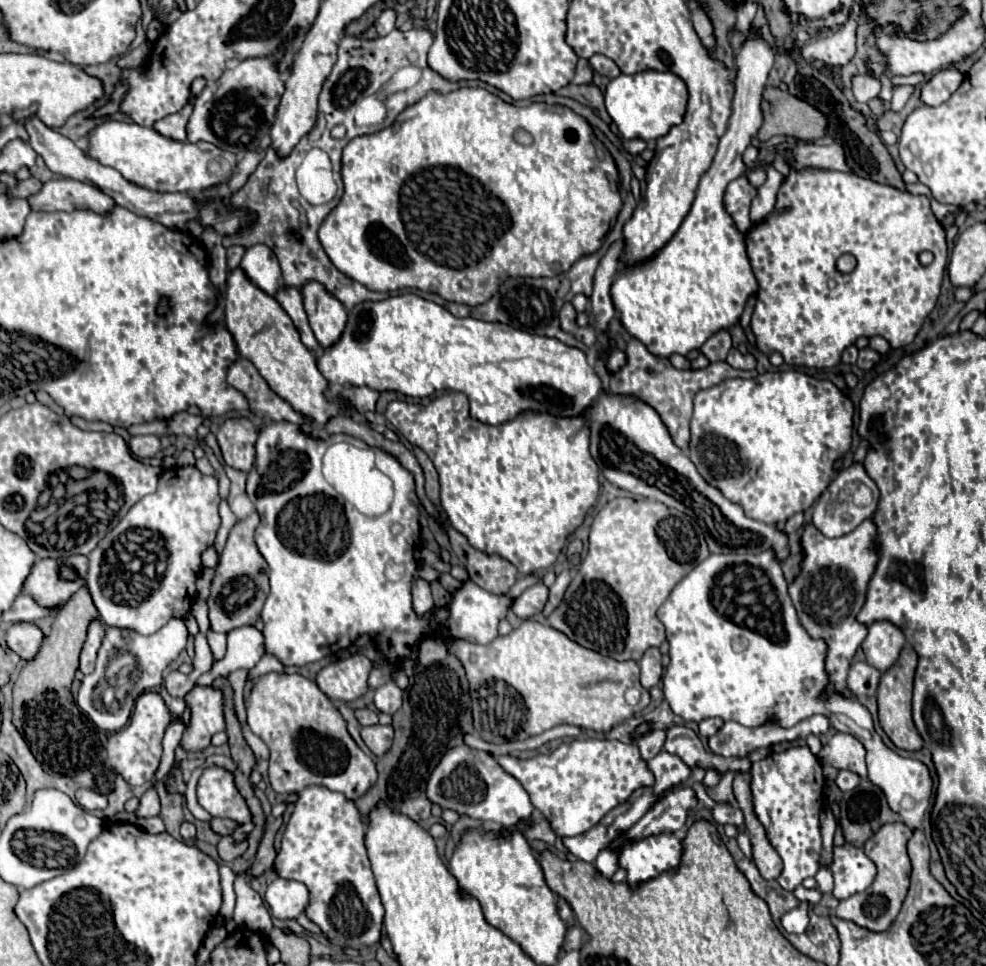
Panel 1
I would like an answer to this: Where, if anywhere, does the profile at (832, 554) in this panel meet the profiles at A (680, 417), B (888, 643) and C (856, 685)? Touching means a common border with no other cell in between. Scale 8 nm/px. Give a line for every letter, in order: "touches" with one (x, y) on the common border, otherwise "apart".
A: apart
B: touches (864, 638)
C: touches (846, 679)

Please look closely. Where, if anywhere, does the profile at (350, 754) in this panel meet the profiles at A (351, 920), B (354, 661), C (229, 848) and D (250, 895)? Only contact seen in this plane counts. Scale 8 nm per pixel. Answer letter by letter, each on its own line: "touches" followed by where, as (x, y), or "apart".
A: touches (329, 789)
B: touches (323, 692)
C: apart
D: apart

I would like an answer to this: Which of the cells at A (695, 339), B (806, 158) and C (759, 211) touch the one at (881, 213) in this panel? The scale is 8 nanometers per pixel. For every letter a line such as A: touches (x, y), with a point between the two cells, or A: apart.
A: touches (751, 264)
B: touches (821, 168)
C: touches (774, 204)

